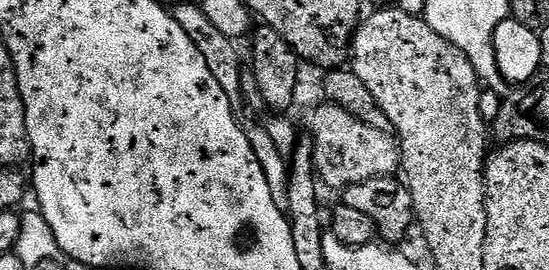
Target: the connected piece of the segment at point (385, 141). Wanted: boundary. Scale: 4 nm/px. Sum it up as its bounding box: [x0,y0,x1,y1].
[310,104,402,192]

